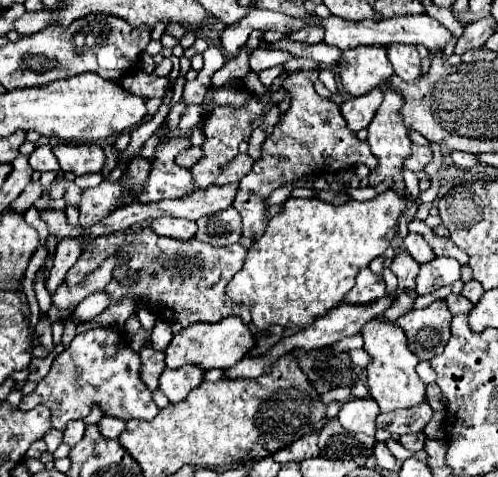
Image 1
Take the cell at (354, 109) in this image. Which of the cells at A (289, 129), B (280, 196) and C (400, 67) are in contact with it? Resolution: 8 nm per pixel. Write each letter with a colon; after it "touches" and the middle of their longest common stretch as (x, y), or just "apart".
A: touches (345, 120)
B: apart
C: apart

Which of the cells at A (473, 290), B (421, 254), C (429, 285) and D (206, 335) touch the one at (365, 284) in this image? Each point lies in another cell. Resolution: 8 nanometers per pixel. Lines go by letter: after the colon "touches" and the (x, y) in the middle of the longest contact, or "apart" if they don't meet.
A: apart
B: apart
C: apart
D: apart

